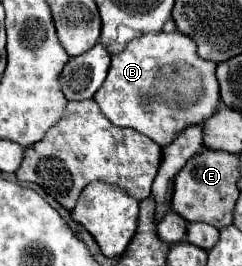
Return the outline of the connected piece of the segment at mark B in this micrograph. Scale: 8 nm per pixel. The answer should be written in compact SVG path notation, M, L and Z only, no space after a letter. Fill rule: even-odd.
M155 32L155 34L145 34L135 40L131 40L125 50L119 54L111 56L111 68L109 74L103 82L103 86L97 90L93 96L95 102L101 106L101 112L115 124L123 128L135 128L137 132L149 136L153 142L157 142L161 148L171 144L187 126L195 126L205 122L219 106L219 84L215 78L215 62L207 62L199 58L195 50L195 42L187 38L187 34L175 32ZM175 62L185 62L193 66L203 82L203 92L199 100L183 110L173 110L161 100L149 100L153 94L153 82L159 74L159 68L165 64L175 64Z

